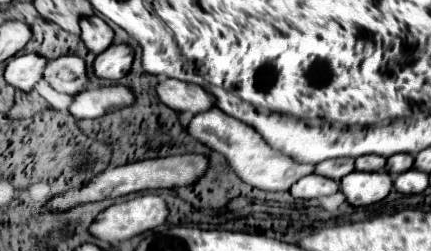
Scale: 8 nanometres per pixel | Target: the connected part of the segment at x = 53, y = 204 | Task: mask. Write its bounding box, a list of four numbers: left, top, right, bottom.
[43,154,207,214]

